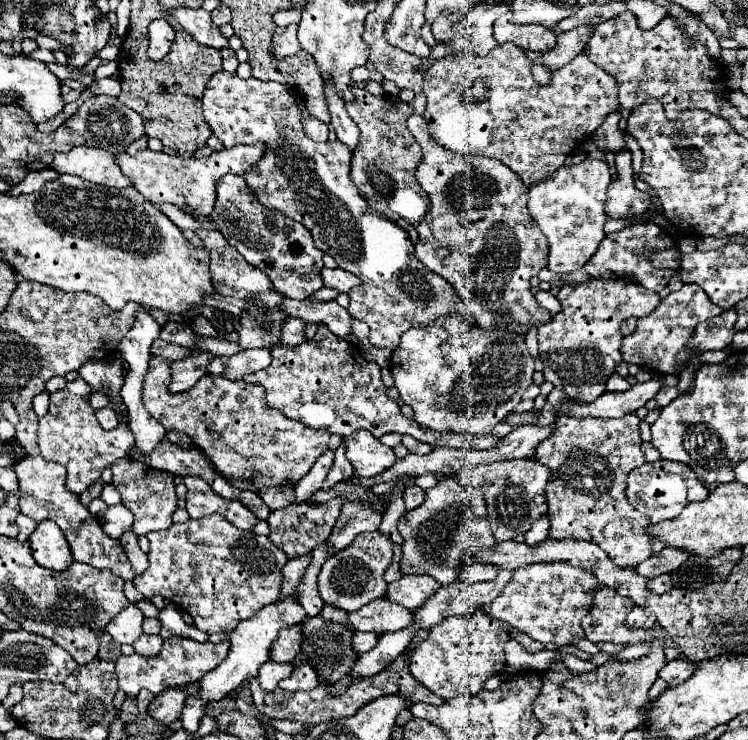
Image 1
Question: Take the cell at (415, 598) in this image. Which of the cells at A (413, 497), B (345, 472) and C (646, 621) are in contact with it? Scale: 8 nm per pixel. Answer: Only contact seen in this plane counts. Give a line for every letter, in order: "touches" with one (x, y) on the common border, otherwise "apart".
A: apart
B: apart
C: apart

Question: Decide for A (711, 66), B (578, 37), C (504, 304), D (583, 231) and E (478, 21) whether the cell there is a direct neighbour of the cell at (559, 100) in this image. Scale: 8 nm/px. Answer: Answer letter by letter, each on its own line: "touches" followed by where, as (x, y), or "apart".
A: touches (608, 73)
B: touches (566, 63)
C: touches (473, 154)
D: touches (547, 175)
E: touches (475, 54)

